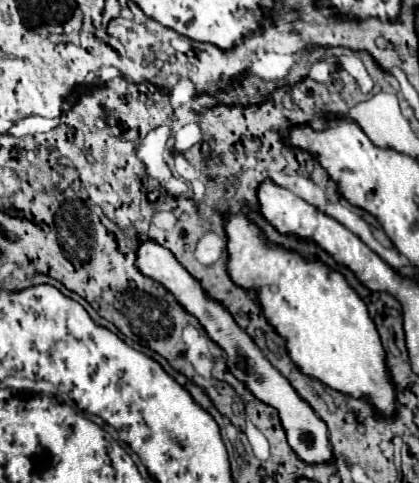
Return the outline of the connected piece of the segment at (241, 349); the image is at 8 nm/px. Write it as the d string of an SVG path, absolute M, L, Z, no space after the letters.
M155 242L139 244L137 268L145 276L161 282L165 288L171 290L173 296L177 296L177 300L181 300L181 304L185 304L185 310L191 312L203 324L203 328L209 334L209 338L215 340L223 348L225 360L227 360L227 366L231 368L231 372L241 382L245 382L245 386L255 394L255 398L259 398L265 404L271 404L273 408L279 410L281 424L283 424L283 428L287 432L287 442L297 452L297 456L301 456L301 460L305 460L305 462L321 462L321 460L331 460L333 458L333 452L331 452L329 440L327 440L325 422L309 408L309 404L305 404L305 400L301 400L301 396L297 396L297 392L293 392L291 384L277 372L277 368L273 368L269 364L269 360L265 360L263 352L235 324L231 314L219 302L213 302L213 300L209 300L205 296L205 292L201 290L199 282L175 260L175 256L167 248L163 248L163 246L155 244Z

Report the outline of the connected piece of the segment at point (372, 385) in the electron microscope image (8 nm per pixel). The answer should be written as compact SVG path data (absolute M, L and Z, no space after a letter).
M243 210L233 212L225 222L225 232L229 236L229 274L235 284L243 288L257 288L257 300L267 316L267 320L277 328L277 332L287 340L287 352L291 360L307 376L315 376L333 390L345 392L349 396L369 396L381 412L393 412L393 384L385 376L385 352L373 320L367 314L367 306L357 296L357 292L347 284L339 272L331 272L319 262L309 262L293 252L271 246L255 224L251 224Z

